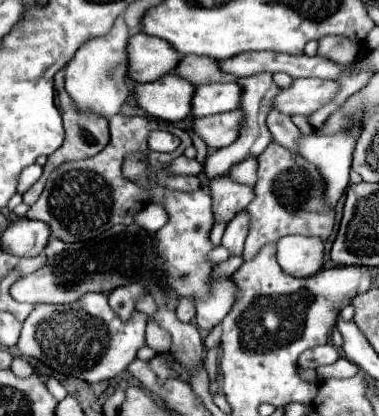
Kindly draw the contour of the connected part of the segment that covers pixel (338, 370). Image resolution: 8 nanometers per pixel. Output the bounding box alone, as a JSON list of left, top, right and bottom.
[318,357,358,379]

